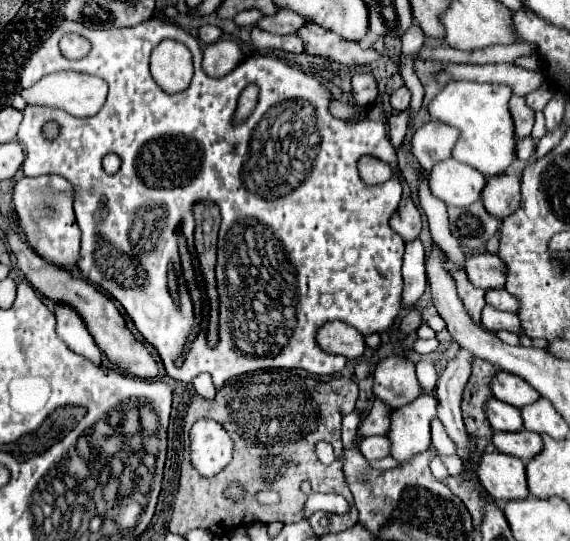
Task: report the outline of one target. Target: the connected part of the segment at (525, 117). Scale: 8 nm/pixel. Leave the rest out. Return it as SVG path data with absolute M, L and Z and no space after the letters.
M511 95L509 99L509 111L513 115L513 121L515 121L515 127L517 127L517 139L523 139L531 133L533 129L533 123L535 123L535 111L527 107L525 103L525 97L519 97L519 95Z

